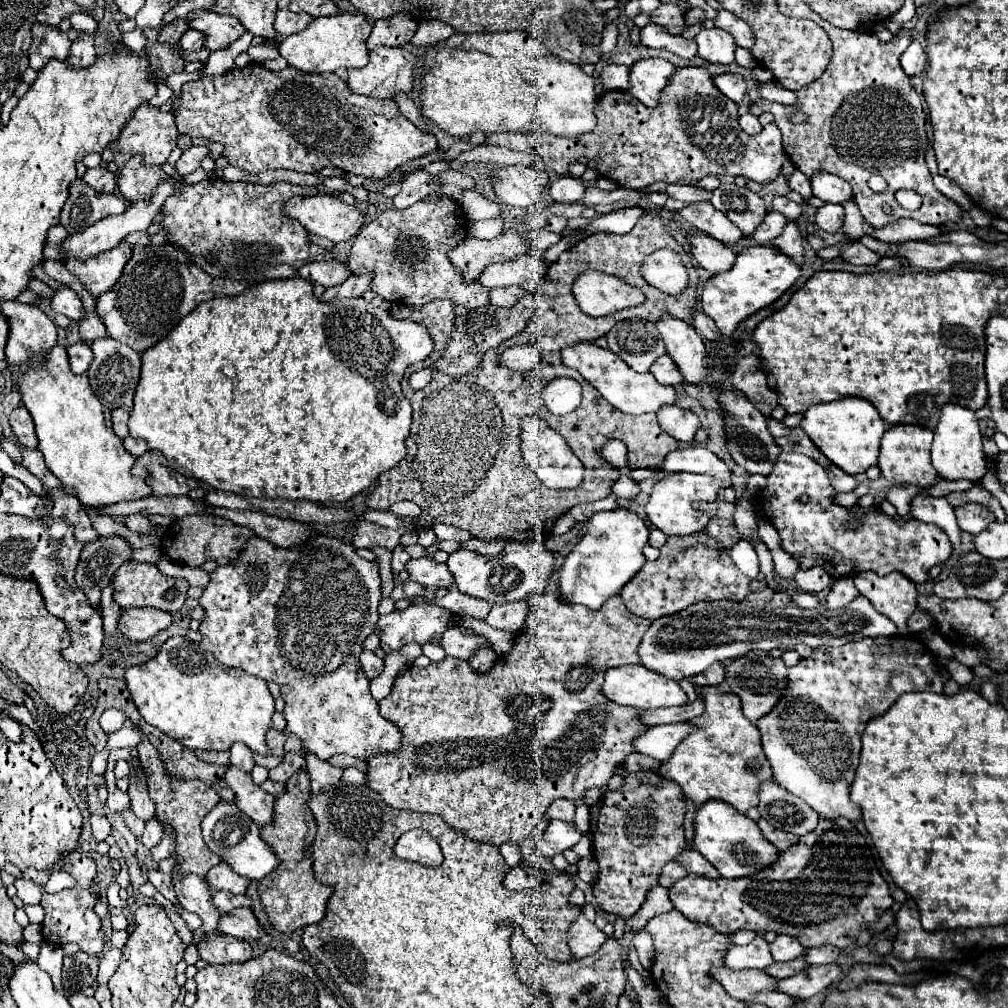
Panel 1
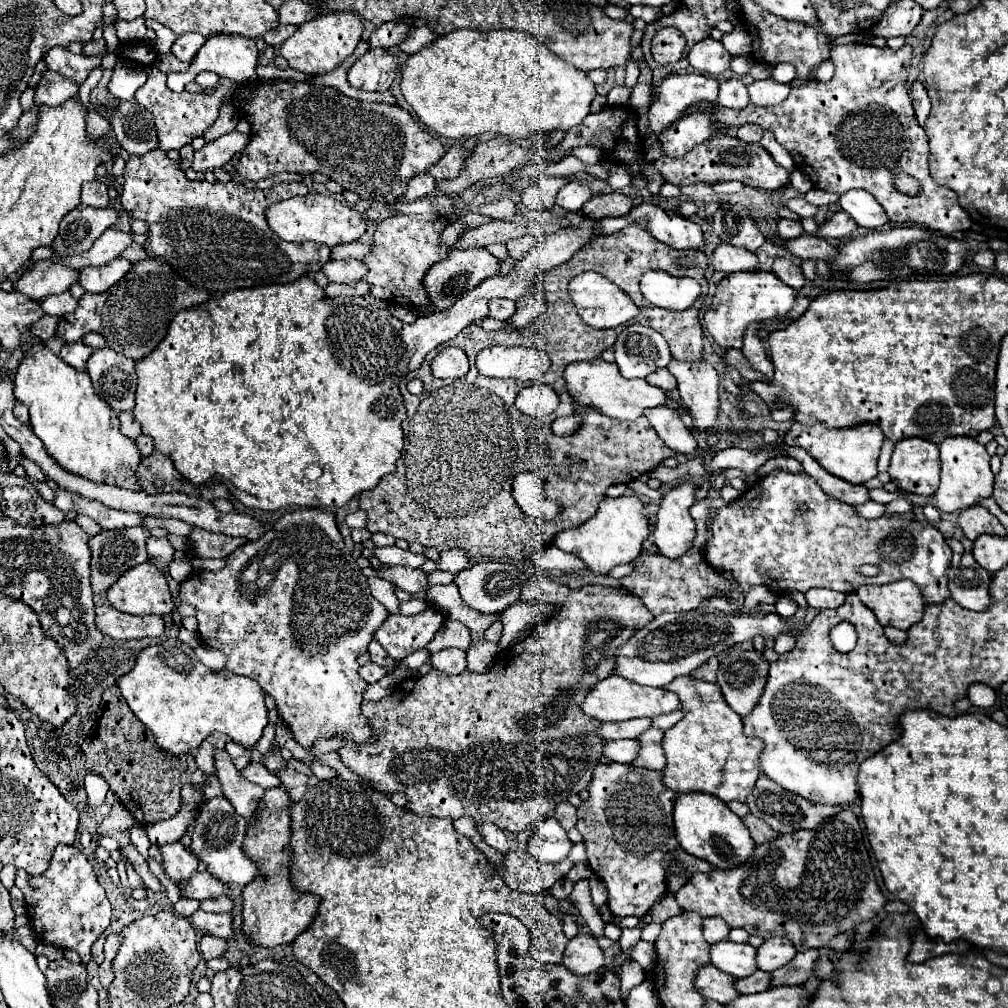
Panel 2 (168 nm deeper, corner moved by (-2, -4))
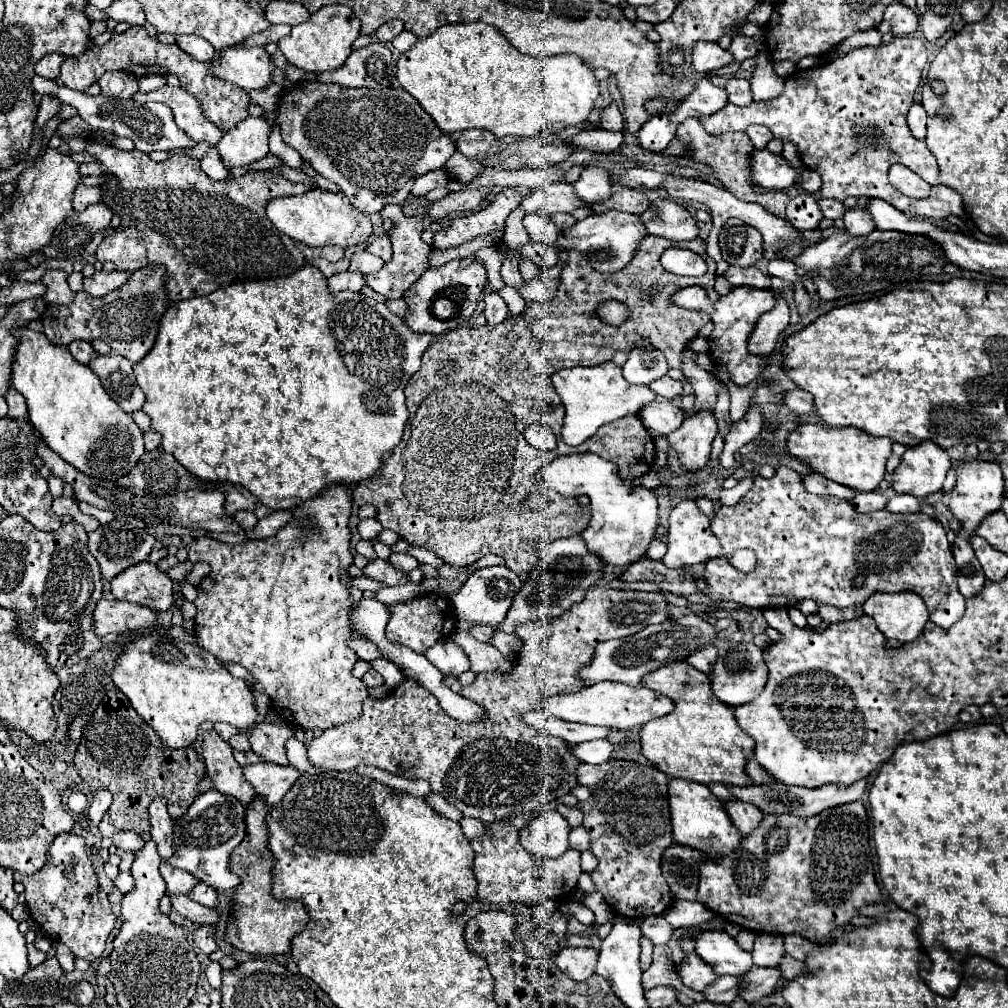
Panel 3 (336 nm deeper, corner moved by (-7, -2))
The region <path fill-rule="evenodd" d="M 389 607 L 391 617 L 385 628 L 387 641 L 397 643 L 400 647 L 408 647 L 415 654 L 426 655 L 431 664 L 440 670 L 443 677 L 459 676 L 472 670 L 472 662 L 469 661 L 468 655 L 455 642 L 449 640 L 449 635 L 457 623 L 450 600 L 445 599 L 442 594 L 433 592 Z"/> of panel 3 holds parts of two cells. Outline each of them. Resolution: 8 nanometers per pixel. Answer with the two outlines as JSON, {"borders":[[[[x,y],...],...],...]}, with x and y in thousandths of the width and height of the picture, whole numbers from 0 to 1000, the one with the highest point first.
{"borders":[[[[426,588],[416,591],[405,597],[386,600],[388,605],[387,616],[382,623],[382,633],[388,638],[394,638],[397,642],[405,642],[412,649],[422,650],[423,645],[433,640],[438,634],[445,634],[453,612],[447,596],[441,594],[438,589]]],[[[445,634],[433,637],[432,641],[423,645],[422,650],[428,659],[437,665],[439,672],[455,671],[468,665],[468,657],[465,656],[464,650]]]]}

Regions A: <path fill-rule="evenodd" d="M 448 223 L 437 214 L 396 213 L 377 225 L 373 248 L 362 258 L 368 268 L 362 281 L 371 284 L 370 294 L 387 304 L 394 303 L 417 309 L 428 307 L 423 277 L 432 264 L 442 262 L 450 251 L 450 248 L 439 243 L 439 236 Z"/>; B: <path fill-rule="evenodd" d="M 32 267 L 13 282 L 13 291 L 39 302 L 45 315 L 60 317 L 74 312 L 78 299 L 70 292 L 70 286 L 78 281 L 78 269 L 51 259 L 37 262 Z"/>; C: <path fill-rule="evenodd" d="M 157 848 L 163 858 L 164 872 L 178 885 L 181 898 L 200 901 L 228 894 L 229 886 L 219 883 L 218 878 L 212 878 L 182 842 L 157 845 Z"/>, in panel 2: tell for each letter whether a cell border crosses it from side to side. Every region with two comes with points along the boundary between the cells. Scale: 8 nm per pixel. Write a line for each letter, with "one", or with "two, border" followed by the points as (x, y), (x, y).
A: one
B: two, border (69, 290), (47, 295), (39, 302)
C: two, border (201, 867), (193, 875), (177, 884)

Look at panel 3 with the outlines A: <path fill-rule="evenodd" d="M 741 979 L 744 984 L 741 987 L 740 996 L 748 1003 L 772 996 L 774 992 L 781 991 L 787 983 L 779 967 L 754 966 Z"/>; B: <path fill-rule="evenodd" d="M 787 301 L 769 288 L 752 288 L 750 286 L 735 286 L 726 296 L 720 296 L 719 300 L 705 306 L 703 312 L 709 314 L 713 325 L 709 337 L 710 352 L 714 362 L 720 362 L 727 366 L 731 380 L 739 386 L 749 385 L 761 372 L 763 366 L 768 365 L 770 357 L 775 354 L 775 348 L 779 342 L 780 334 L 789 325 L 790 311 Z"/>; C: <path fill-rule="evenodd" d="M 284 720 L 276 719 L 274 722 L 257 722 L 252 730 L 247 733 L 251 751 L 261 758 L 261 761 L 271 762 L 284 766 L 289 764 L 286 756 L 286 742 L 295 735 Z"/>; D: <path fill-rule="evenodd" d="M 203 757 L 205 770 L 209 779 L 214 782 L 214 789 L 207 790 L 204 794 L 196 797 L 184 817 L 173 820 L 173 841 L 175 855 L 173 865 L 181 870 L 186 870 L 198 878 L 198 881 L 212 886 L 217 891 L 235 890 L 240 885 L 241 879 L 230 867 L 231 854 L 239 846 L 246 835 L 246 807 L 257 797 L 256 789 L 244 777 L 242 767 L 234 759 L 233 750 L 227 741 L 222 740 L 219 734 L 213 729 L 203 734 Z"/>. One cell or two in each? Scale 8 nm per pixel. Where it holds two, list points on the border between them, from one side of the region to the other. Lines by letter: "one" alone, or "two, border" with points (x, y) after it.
A: one
B: two, border (777, 294), (775, 304), (753, 325), (746, 343), (746, 347), (751, 353), (769, 358)
C: one
D: two, border (214, 789), (235, 797), (245, 807)

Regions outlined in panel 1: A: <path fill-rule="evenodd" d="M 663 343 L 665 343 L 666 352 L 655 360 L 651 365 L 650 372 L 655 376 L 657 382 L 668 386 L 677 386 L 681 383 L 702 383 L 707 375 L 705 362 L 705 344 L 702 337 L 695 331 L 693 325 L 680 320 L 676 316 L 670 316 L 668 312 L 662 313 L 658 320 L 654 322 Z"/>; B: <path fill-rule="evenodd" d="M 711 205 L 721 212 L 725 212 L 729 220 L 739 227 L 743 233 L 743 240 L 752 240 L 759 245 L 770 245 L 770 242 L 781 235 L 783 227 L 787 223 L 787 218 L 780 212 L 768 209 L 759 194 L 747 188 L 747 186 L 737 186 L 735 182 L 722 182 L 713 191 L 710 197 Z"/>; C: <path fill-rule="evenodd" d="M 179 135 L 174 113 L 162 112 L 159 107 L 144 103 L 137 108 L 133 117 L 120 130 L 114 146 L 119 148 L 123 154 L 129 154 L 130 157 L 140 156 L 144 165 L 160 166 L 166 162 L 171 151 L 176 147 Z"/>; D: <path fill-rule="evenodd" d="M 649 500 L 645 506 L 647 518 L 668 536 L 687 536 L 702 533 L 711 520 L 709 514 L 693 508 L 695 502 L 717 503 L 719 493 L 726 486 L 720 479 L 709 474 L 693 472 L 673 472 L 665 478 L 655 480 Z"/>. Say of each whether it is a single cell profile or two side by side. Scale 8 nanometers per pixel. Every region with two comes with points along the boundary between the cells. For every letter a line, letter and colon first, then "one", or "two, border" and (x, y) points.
A: two, border (666, 350), (676, 366), (685, 381)
B: two, border (769, 210), (750, 234), (743, 235)
C: one
D: one

